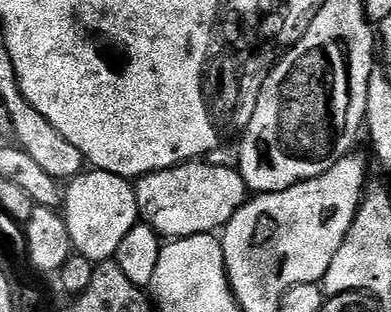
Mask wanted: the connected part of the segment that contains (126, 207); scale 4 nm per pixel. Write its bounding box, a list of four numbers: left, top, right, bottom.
[64,170,140,266]

